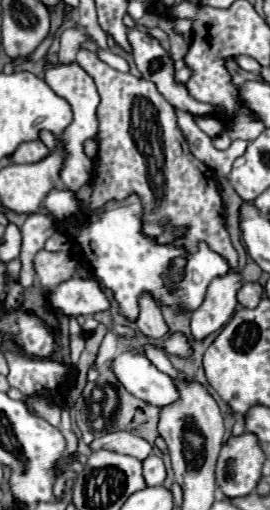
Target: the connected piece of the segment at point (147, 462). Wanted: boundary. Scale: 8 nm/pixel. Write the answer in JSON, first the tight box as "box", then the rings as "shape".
{"box":[141,454,165,486],"shape":[[[149,454],[145,460],[141,460],[141,464],[143,464],[143,478],[145,478],[147,486],[161,486],[165,480],[163,460]]]}

